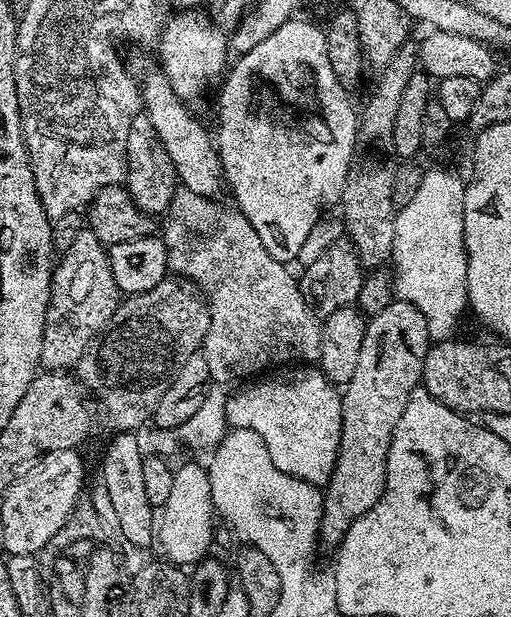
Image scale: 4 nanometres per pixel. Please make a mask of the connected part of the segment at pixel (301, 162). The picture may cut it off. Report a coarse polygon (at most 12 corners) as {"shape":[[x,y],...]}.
{"shape":[[325,29],[221,83],[233,205],[287,264],[342,201],[359,116]]}

